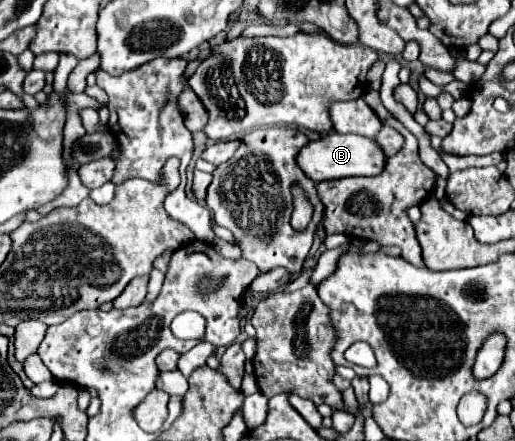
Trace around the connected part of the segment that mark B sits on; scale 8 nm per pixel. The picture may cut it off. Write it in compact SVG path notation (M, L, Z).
M328 133L326 137L320 137L316 141L310 141L302 151L298 165L312 177L312 181L320 183L326 179L340 179L340 177L372 177L384 171L386 155L382 147L368 137L362 135L340 135L340 133Z

